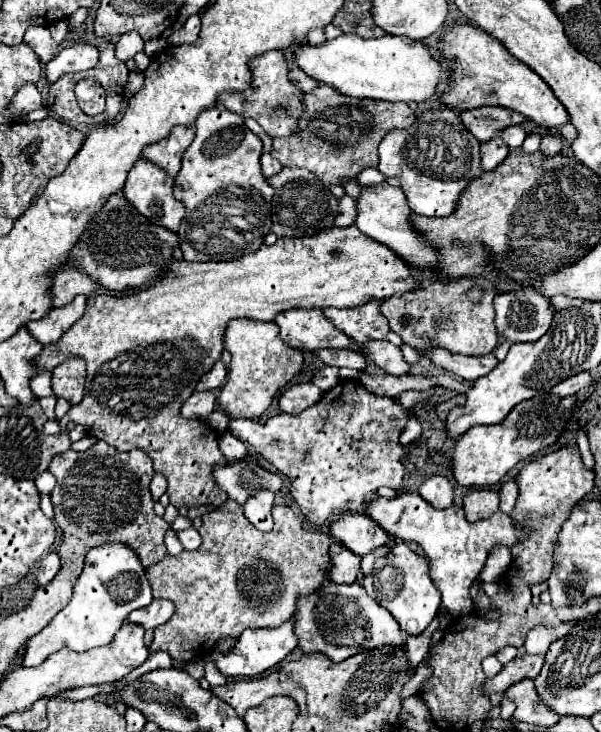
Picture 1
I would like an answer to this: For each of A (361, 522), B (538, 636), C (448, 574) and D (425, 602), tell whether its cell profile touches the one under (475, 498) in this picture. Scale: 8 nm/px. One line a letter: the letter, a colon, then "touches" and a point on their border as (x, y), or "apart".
A: apart
B: apart
C: touches (476, 520)
D: apart

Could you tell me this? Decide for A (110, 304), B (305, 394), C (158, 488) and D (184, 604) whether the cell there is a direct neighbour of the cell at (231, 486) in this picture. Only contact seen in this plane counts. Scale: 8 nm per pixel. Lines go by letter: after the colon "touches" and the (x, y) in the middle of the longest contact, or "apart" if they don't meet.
A: touches (215, 479)
B: apart
C: apart
D: touches (236, 501)

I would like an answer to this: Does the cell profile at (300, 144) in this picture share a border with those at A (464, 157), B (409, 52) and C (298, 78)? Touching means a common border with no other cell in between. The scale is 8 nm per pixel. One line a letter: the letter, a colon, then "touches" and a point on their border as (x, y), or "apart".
A: touches (386, 132)
B: touches (360, 98)
C: touches (310, 90)

